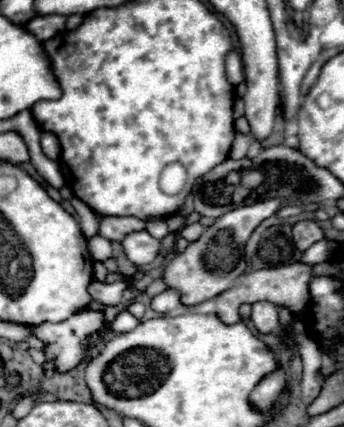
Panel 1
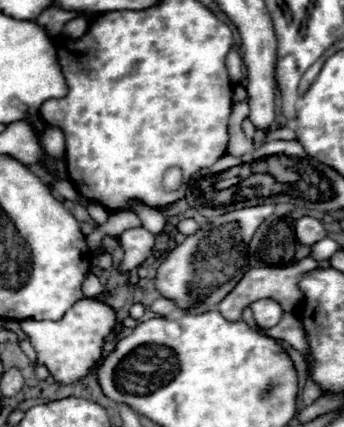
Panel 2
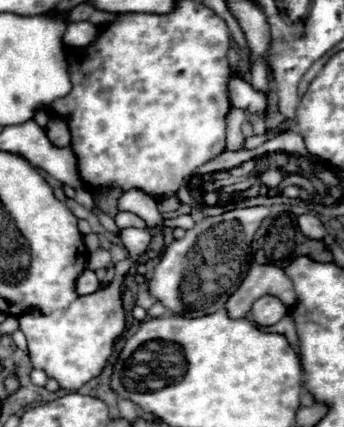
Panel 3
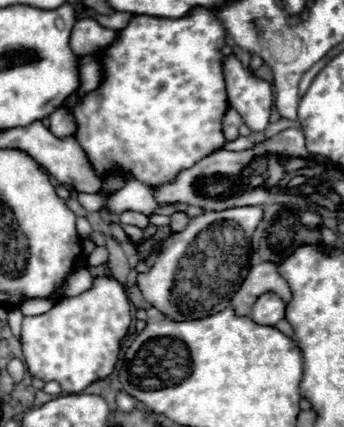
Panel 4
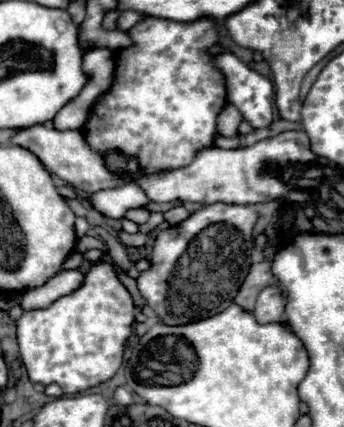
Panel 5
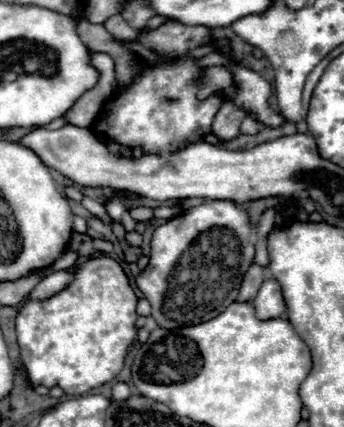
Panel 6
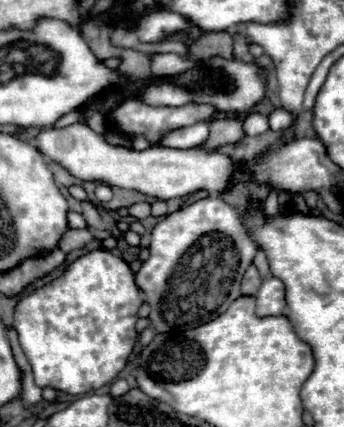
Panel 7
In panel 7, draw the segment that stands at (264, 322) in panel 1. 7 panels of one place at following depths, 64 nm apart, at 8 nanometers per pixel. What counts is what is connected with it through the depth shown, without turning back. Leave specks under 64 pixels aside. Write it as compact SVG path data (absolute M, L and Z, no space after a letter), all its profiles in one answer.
M274 276L266 278L256 294L256 314L258 316L278 316L282 314L284 306L286 306L284 284Z

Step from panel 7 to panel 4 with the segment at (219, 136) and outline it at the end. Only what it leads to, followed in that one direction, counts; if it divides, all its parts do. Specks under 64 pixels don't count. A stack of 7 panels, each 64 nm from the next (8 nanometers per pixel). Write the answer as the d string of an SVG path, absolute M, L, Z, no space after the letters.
M228 108L226 114L224 114L224 120L222 120L222 130L224 130L226 140L234 140L238 136L238 126L240 124L242 124L240 114L234 108Z

